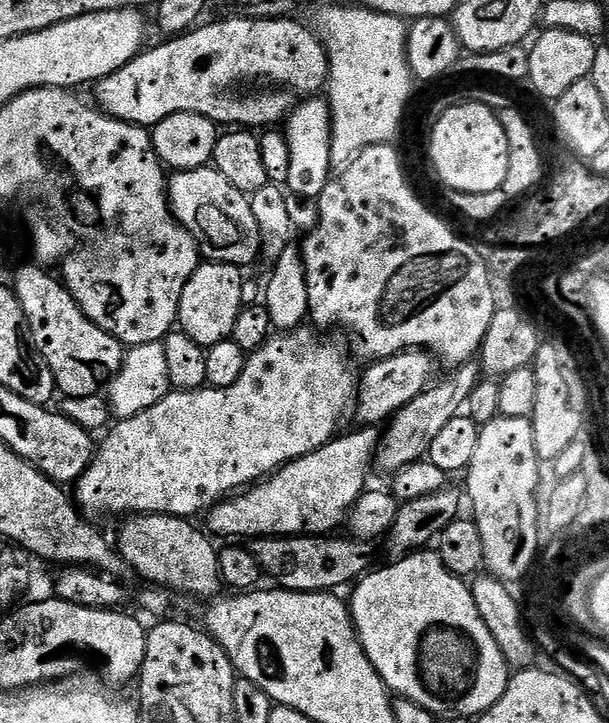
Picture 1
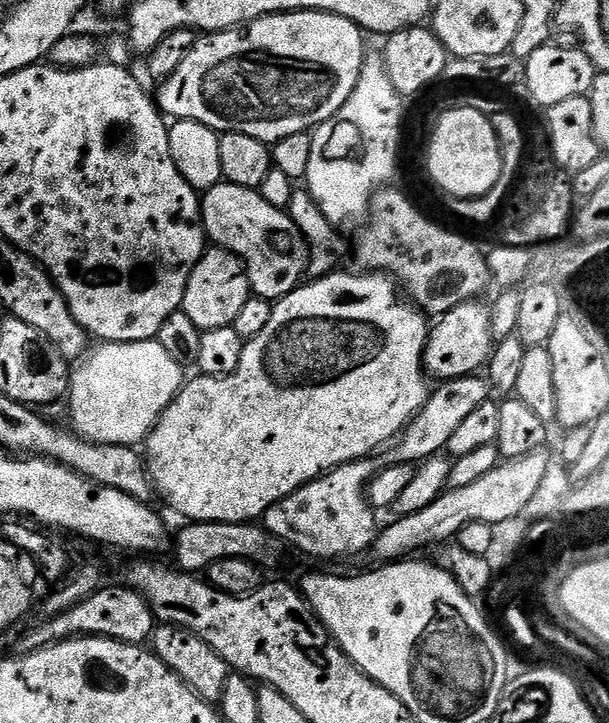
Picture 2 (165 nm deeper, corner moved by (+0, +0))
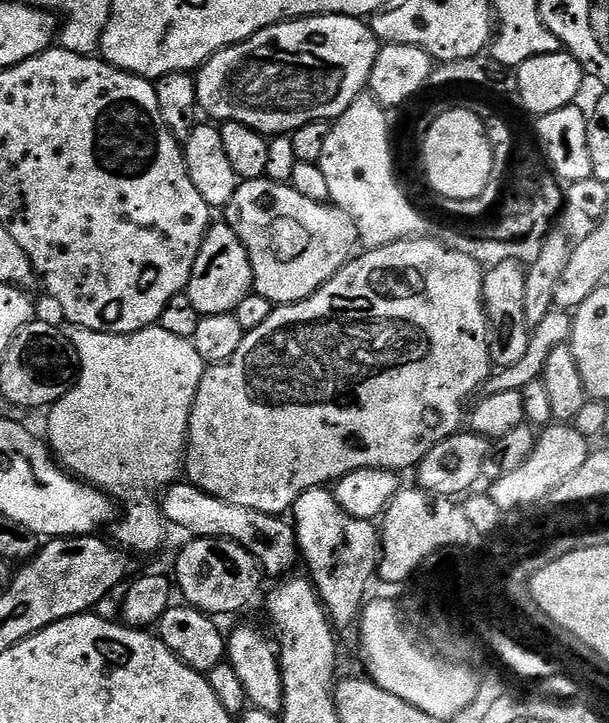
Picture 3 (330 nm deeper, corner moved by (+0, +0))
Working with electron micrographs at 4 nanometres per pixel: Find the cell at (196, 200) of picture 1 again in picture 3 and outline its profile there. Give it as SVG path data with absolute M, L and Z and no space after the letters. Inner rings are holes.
M267 178L237 183L226 215L227 224L232 227L234 234L238 234L252 263L254 290L276 306L293 304L313 296L348 263L353 255L352 247L357 247L358 244L356 224L341 208L323 200L306 198L306 194L298 194L298 190L294 190L291 183L279 184Z

